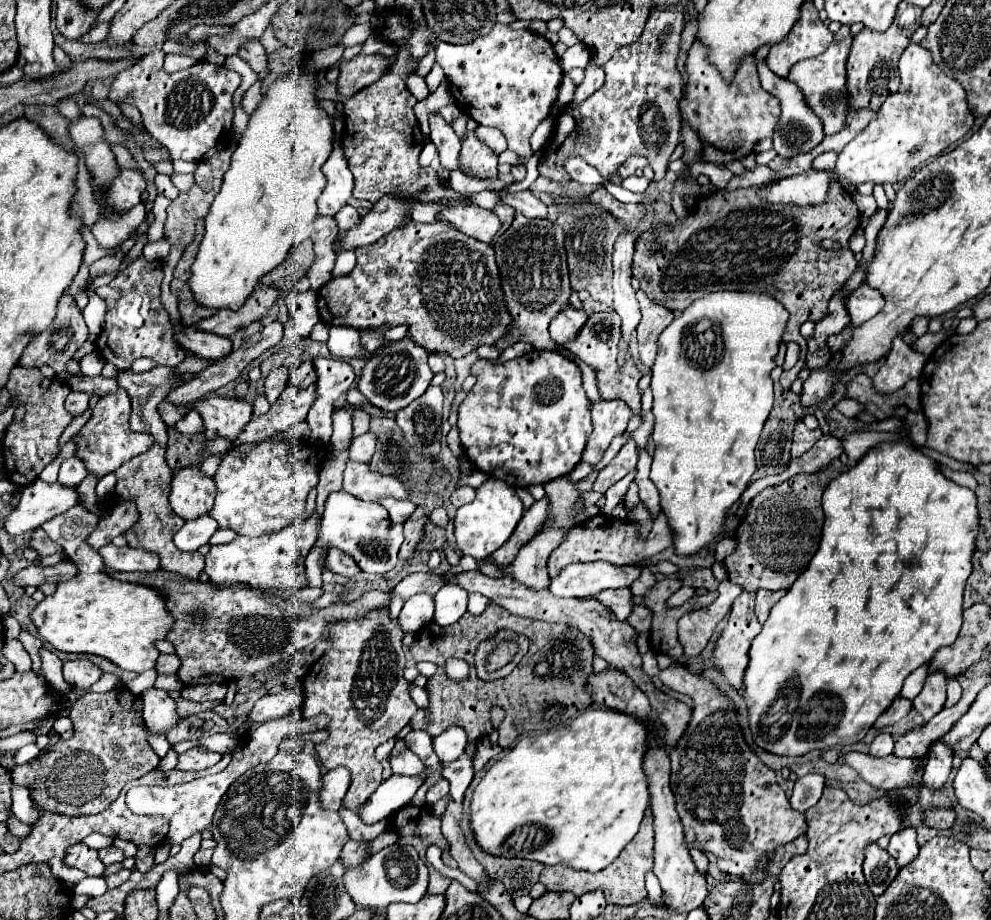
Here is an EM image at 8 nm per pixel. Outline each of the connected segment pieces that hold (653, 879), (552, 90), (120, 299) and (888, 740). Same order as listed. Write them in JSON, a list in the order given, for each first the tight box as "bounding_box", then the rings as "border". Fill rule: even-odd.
[{"bounding_box":[647,870,661,902],"border":[[[653,870],[647,872],[647,892],[653,902],[657,902],[657,898],[661,898],[661,886],[659,886],[659,880]]]},{"bounding_box":[437,24,563,166],"border":[[[495,24],[491,32],[469,44],[453,46],[439,42],[437,62],[449,78],[457,104],[477,124],[499,128],[507,138],[509,150],[513,150],[519,156],[521,166],[525,166],[533,156],[529,138],[555,104],[557,88],[563,76],[563,72],[559,72],[559,58],[551,42],[531,30],[511,30],[505,24]],[[477,54],[505,54],[513,58],[511,62],[501,62],[501,58],[477,60]]]},{"bounding_box":[95,256,187,370],"border":[[[139,256],[133,264],[123,268],[115,280],[107,286],[99,286],[95,292],[107,302],[105,330],[99,334],[97,348],[105,362],[111,362],[117,370],[131,368],[135,358],[151,358],[163,366],[179,366],[187,358],[187,350],[173,340],[173,326],[161,304],[163,264],[149,262]]]},{"bounding_box":[869,732,893,758],"border":[[[881,732],[877,734],[877,738],[871,742],[871,750],[869,754],[873,754],[875,758],[883,758],[883,756],[889,756],[893,752],[893,738],[889,732]]]}]

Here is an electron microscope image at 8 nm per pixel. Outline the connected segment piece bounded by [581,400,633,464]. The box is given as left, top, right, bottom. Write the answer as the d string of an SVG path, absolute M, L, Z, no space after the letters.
M603 400L593 404L593 434L589 436L581 460L597 464L615 436L625 434L633 410L623 400Z

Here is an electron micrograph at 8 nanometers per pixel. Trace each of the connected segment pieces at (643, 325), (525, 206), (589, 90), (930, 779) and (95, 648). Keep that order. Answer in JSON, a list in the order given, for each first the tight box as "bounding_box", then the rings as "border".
[{"bounding_box":[637,290,673,368],"border":[[[637,290],[637,300],[641,306],[641,314],[643,314],[637,326],[639,354],[641,354],[641,362],[645,364],[645,368],[651,368],[655,362],[655,354],[657,354],[657,336],[661,334],[665,324],[673,320],[673,312],[669,312],[661,304],[653,304],[653,300],[649,300],[645,292],[641,290]]]},{"bounding_box":[501,190,547,218],"border":[[[523,190],[517,194],[501,194],[501,202],[513,206],[513,210],[521,212],[527,218],[547,218],[547,204],[541,202],[531,190]]]},{"bounding_box":[573,60,605,104],"border":[[[589,60],[587,68],[585,68],[585,78],[583,78],[583,82],[577,86],[573,102],[579,104],[579,102],[583,102],[587,96],[591,96],[595,90],[599,90],[599,88],[603,86],[603,78],[605,78],[603,66],[593,64],[593,60]]]},{"bounding_box":[923,742,953,792],"border":[[[941,742],[933,744],[927,756],[927,764],[925,764],[923,786],[929,788],[931,792],[941,790],[951,774],[951,760],[953,760],[953,752],[945,744]]]},{"bounding_box":[31,506,175,674],"border":[[[73,506],[69,508],[69,512],[49,520],[43,524],[43,530],[47,532],[47,536],[55,542],[59,542],[65,550],[67,556],[71,556],[71,560],[77,564],[79,574],[67,582],[57,584],[57,592],[49,598],[45,598],[31,614],[33,624],[37,626],[39,634],[55,648],[61,652],[75,652],[75,654],[97,654],[103,656],[107,660],[111,660],[113,664],[117,664],[121,670],[129,670],[135,674],[141,674],[145,670],[155,668],[157,658],[159,658],[159,650],[155,648],[157,640],[165,640],[169,630],[173,628],[175,620],[167,610],[167,600],[165,596],[161,596],[155,588],[151,586],[143,586],[143,584],[133,584],[133,582],[121,582],[111,578],[107,572],[103,572],[105,562],[99,556],[99,552],[95,552],[93,548],[87,546],[85,538],[95,530],[99,522],[99,516],[89,512],[85,506]]]}]

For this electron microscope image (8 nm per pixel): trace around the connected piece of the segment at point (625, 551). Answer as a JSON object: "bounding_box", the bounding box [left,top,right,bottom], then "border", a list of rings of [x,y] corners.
{"bounding_box":[547,512,673,578],"border":[[[659,512],[657,520],[653,522],[653,530],[647,540],[641,540],[639,530],[629,520],[617,520],[609,514],[597,514],[597,516],[577,524],[575,530],[571,530],[565,536],[565,540],[549,556],[547,570],[549,570],[549,576],[553,578],[553,576],[557,576],[557,572],[561,572],[561,568],[565,568],[567,564],[573,564],[573,562],[607,560],[611,564],[635,564],[641,558],[655,556],[657,552],[669,548],[671,544],[673,544],[673,530],[669,528],[667,516],[663,512]]]}

